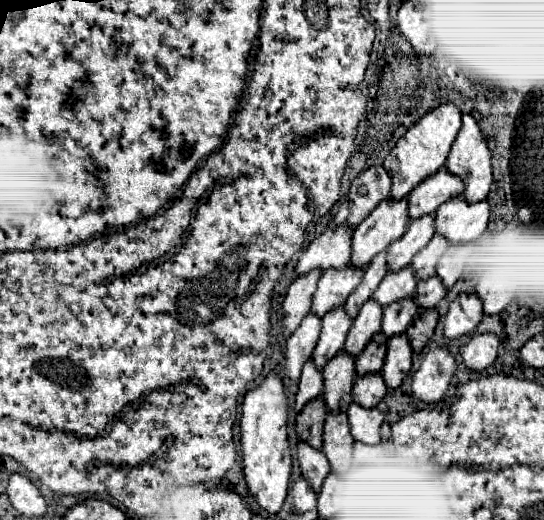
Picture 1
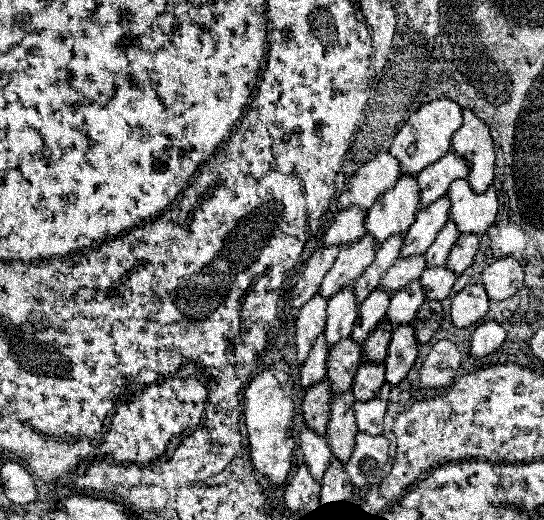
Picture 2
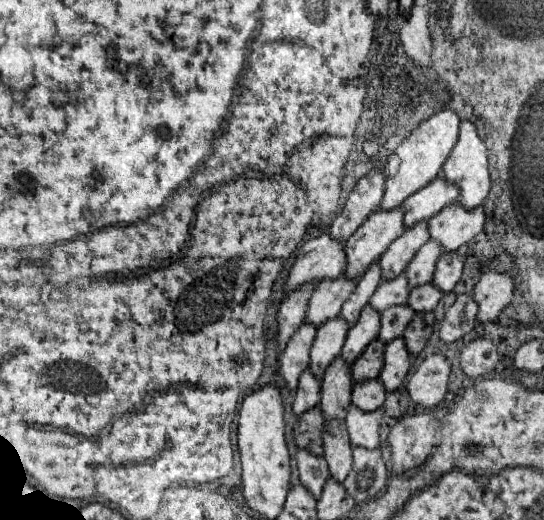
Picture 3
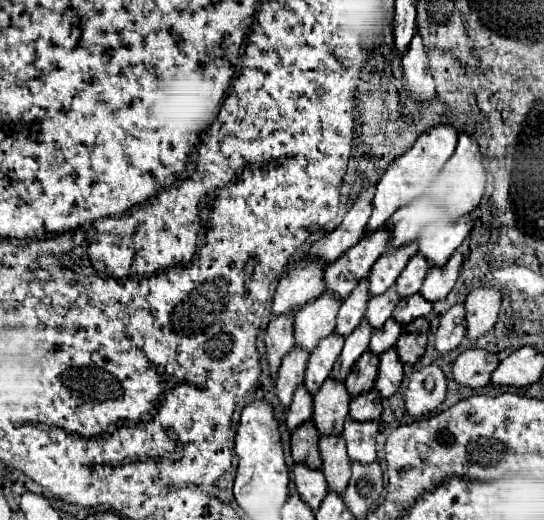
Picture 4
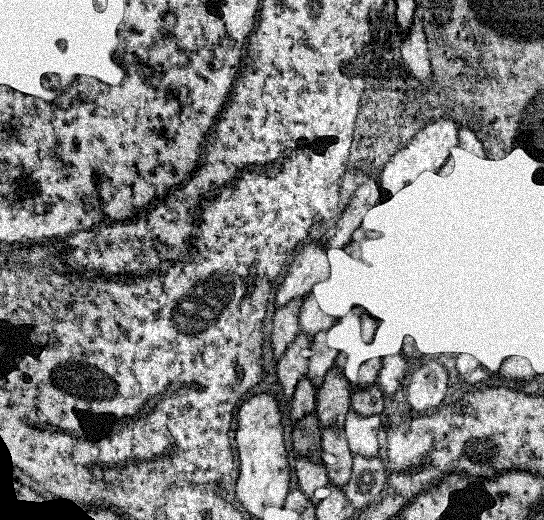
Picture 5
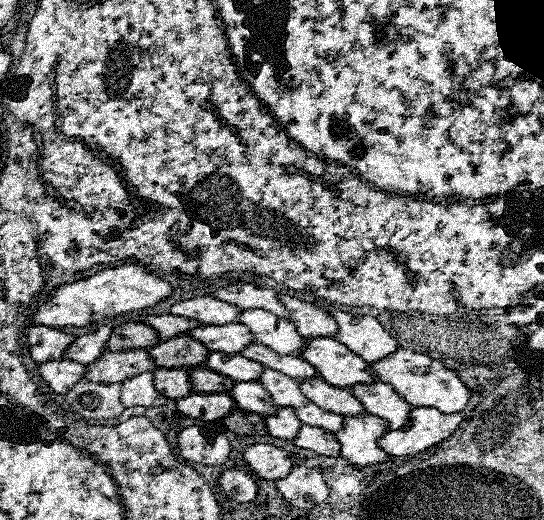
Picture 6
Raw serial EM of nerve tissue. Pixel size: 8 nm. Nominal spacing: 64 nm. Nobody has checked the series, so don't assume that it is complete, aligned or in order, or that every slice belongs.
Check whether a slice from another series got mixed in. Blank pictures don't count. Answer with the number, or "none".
none

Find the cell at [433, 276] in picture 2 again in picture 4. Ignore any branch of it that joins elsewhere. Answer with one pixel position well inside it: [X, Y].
[415, 307]

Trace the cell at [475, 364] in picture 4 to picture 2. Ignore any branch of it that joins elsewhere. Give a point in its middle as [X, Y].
[489, 337]

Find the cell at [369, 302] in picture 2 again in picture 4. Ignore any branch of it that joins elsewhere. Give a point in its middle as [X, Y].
[356, 345]

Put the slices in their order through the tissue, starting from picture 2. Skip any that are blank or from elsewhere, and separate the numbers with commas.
2, 6, 1, 3, 5, 4

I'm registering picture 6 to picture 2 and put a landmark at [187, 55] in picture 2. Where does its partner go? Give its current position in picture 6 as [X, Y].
[452, 130]

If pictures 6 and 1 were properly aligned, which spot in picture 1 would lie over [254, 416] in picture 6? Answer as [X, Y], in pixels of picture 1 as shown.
[420, 314]

